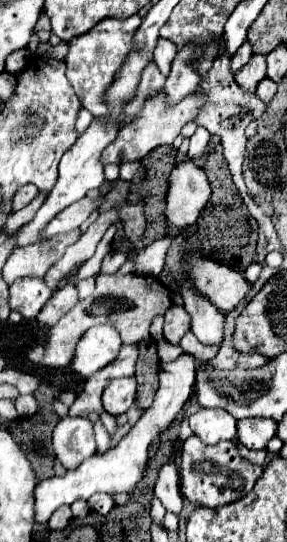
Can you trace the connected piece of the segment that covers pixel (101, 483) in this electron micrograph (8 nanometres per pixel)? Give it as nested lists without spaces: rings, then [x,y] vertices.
[[[185,354],[185,358],[177,358],[177,362],[161,364],[159,368],[159,390],[155,394],[153,404],[143,412],[139,422],[131,428],[131,432],[107,454],[93,454],[93,458],[87,458],[81,462],[75,470],[65,470],[63,476],[53,476],[43,482],[37,482],[35,486],[35,524],[49,522],[49,516],[63,504],[71,506],[75,500],[89,500],[97,492],[131,492],[143,478],[147,468],[147,448],[149,444],[177,418],[185,402],[189,400],[193,392],[195,378],[189,378],[189,372],[193,372],[193,358]]]

